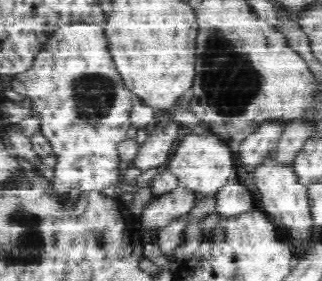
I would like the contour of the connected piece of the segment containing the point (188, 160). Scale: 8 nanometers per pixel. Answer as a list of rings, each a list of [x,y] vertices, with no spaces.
[[[188,134],[179,143],[166,163],[170,173],[178,180],[178,186],[192,194],[193,201],[214,197],[228,182],[239,178],[238,169],[233,164],[232,150],[216,136],[200,137]]]

